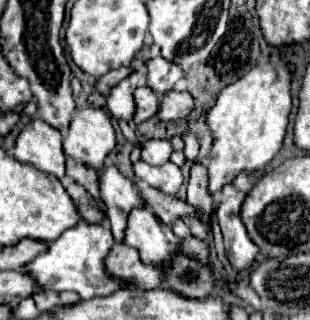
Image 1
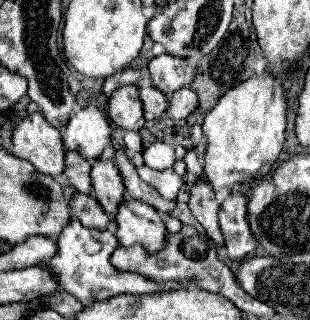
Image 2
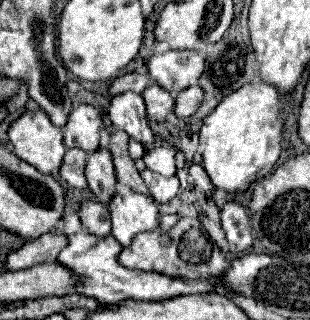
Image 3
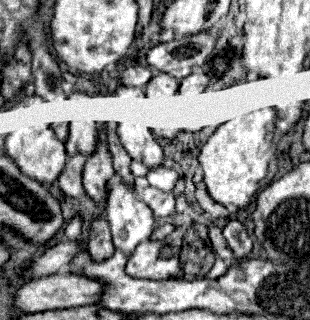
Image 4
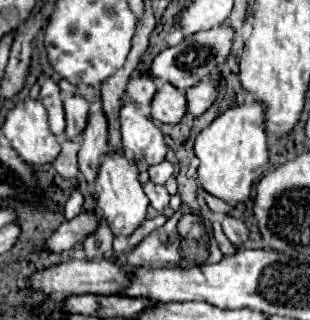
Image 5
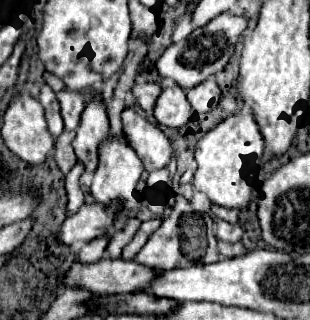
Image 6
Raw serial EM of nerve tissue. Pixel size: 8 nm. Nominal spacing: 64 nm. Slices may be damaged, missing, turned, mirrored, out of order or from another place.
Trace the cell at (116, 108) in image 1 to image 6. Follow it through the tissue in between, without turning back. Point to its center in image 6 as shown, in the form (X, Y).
(154, 149)

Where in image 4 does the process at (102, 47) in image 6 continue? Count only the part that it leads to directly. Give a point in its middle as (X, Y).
(93, 25)

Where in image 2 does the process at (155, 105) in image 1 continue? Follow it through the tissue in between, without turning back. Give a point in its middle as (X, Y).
(155, 103)

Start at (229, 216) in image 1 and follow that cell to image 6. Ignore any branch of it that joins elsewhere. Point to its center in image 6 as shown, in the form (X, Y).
(228, 233)

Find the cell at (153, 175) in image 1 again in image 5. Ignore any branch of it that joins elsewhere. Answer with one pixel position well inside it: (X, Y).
(159, 198)

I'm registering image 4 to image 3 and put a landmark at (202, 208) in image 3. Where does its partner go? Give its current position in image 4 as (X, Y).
(204, 219)

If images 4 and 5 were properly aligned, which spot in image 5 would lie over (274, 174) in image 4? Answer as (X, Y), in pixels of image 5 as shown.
(273, 164)

